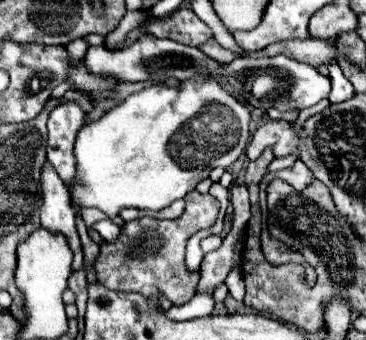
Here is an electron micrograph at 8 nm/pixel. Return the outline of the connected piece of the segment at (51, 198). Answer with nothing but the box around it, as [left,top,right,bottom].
[40,160,82,270]

